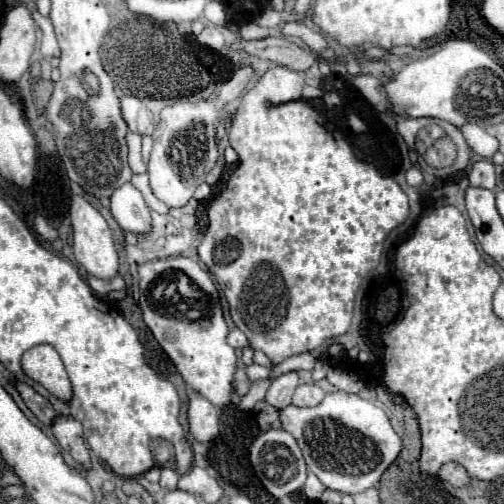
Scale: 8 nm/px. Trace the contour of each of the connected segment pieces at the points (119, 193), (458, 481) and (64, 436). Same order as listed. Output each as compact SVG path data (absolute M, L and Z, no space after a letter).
M125 183L113 191L111 215L125 233L143 235L151 231L151 209L131 183Z
M445 463L445 465L439 469L437 475L439 475L443 481L447 481L447 483L451 483L451 485L455 485L455 487L463 487L463 485L469 483L469 475L467 475L467 471L465 471L459 463Z
M57 417L53 423L53 435L59 441L61 449L67 451L77 463L81 463L83 469L91 469L89 451L83 441L83 429L79 421L71 417Z

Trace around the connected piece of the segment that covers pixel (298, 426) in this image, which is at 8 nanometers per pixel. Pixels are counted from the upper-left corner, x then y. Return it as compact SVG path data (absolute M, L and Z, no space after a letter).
M345 391L329 393L317 407L289 405L281 409L281 421L283 429L299 443L309 471L333 491L355 495L377 487L379 477L401 451L401 437L391 427L387 413L375 403Z

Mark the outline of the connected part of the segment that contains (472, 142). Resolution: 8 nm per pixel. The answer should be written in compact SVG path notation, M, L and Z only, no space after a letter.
M467 123L467 125L461 127L461 131L463 131L463 137L465 137L465 141L469 143L469 147L471 147L477 155L481 155L481 157L485 157L485 159L491 159L493 153L499 149L497 139L495 139L493 135L489 135L489 133L487 133L483 127L479 127L479 125Z

